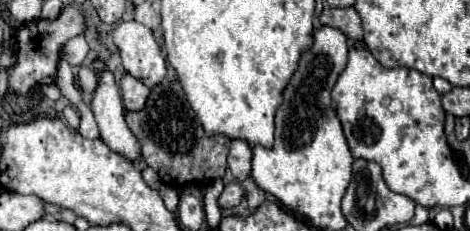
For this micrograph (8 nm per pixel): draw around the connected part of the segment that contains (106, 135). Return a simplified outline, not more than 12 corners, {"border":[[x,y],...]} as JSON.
{"border":[[102,61],[92,111],[100,139],[134,161],[140,143],[126,127],[120,89]]}

